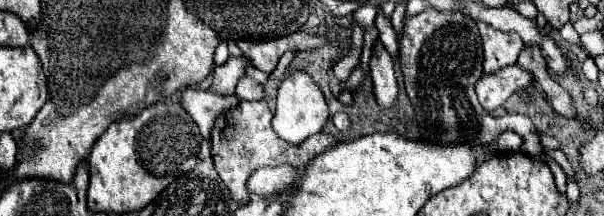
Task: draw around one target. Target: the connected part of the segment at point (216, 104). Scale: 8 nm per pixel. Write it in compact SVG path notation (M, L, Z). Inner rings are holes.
M186 89L182 93L182 107L186 107L190 117L196 121L204 139L210 139L214 119L218 119L222 111L232 111L238 103L240 99L236 95L220 97L212 95L212 91L196 91L196 89Z

